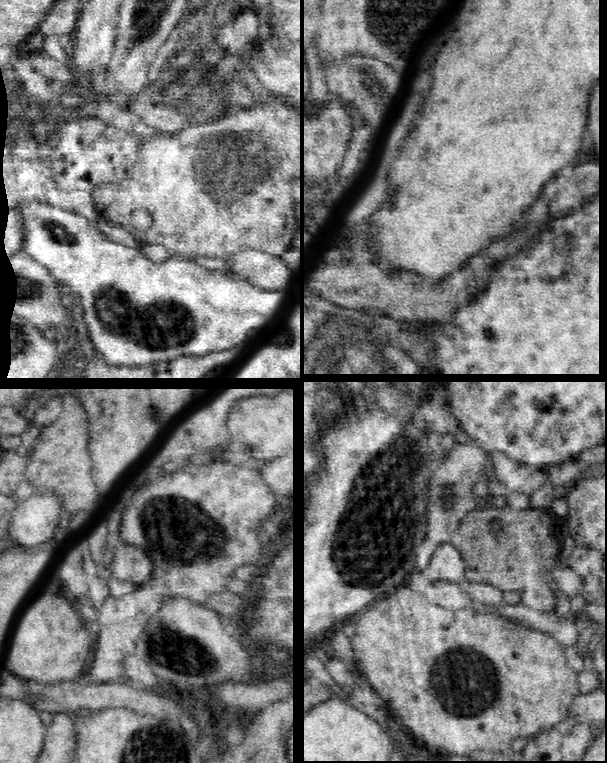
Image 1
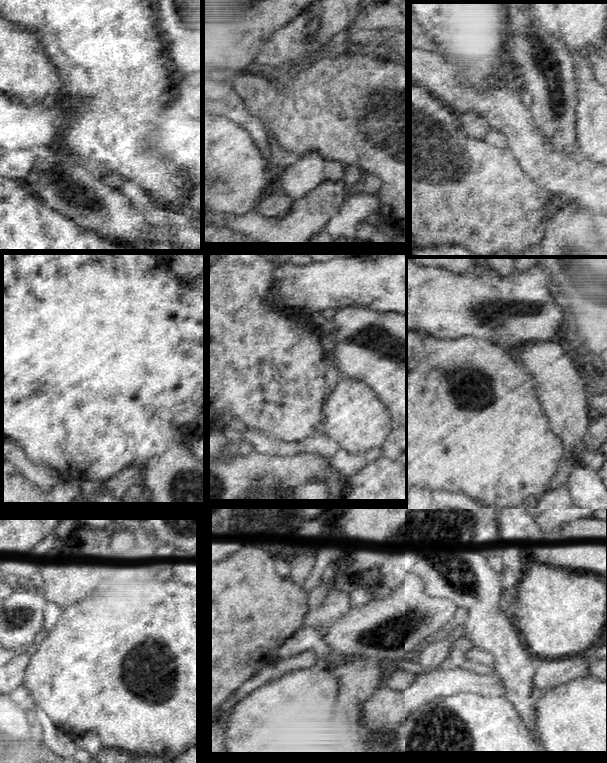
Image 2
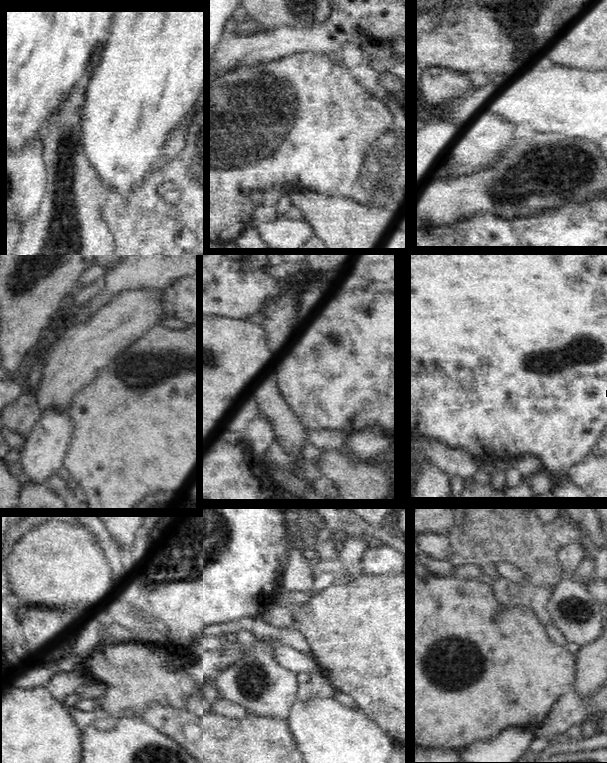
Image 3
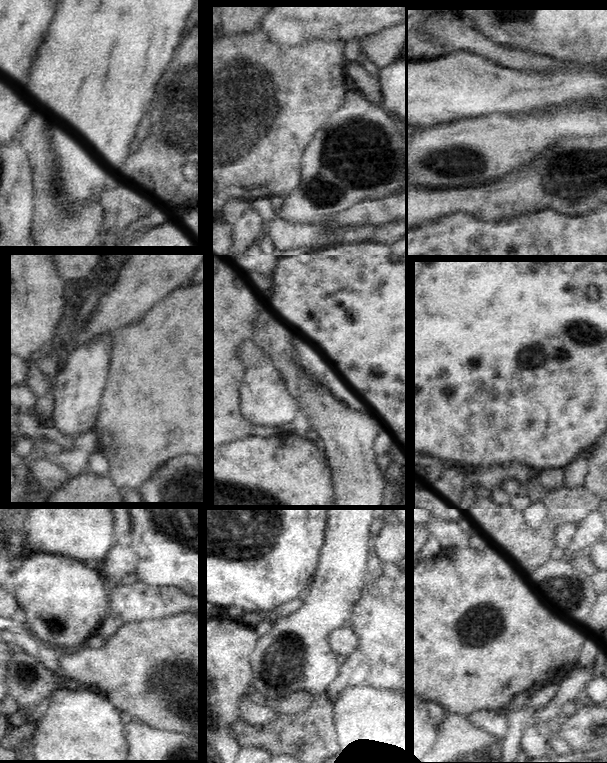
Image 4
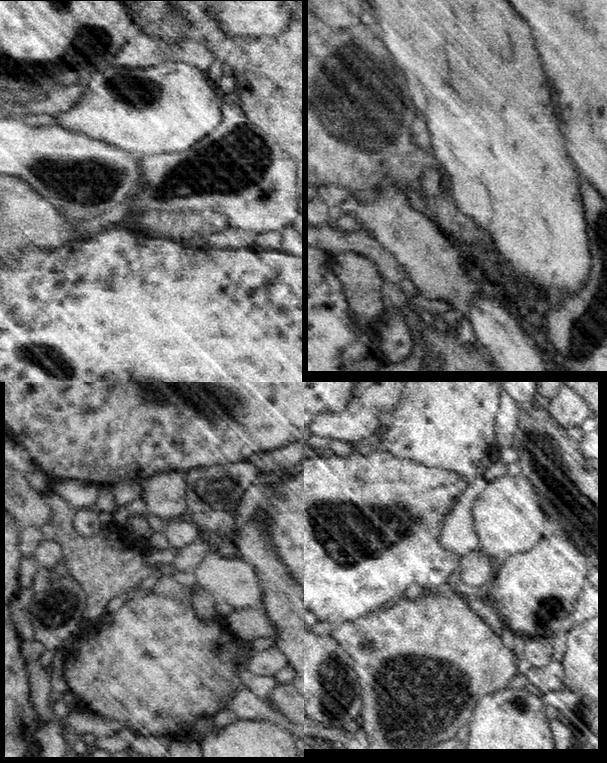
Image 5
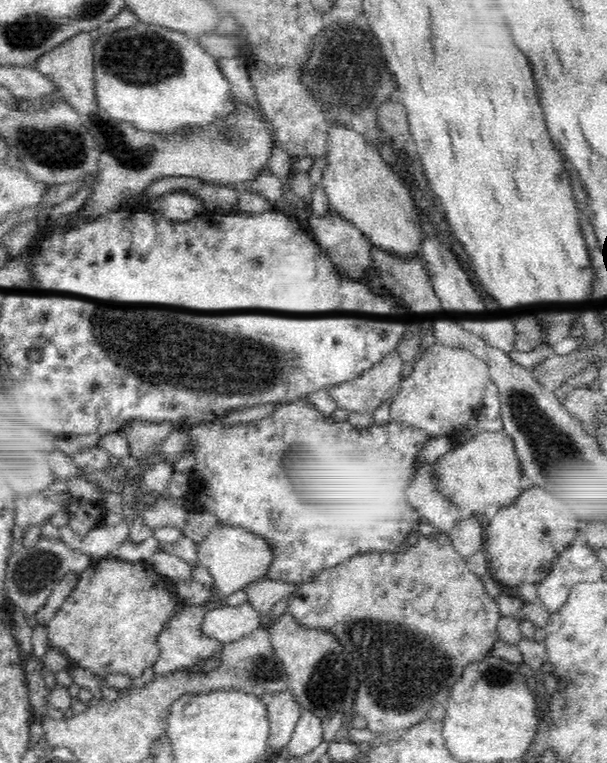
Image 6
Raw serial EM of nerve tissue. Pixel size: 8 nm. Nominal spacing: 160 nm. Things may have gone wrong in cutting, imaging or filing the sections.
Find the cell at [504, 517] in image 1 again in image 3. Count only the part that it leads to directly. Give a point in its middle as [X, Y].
[493, 532]

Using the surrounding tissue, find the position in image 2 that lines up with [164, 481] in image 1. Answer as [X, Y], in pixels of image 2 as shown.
[450, 498]

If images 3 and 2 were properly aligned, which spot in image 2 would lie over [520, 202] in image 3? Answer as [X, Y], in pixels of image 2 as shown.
[85, 221]

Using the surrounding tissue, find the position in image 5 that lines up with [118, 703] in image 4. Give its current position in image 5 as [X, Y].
[489, 705]

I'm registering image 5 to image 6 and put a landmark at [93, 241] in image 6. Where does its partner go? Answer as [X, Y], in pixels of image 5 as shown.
[103, 272]

